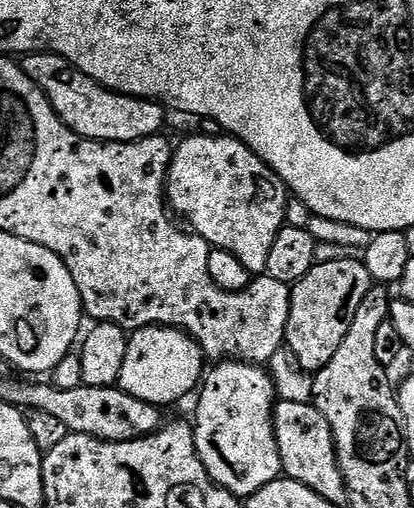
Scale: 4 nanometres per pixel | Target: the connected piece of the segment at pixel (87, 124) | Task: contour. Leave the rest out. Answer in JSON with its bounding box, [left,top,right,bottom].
[22,51,164,141]

